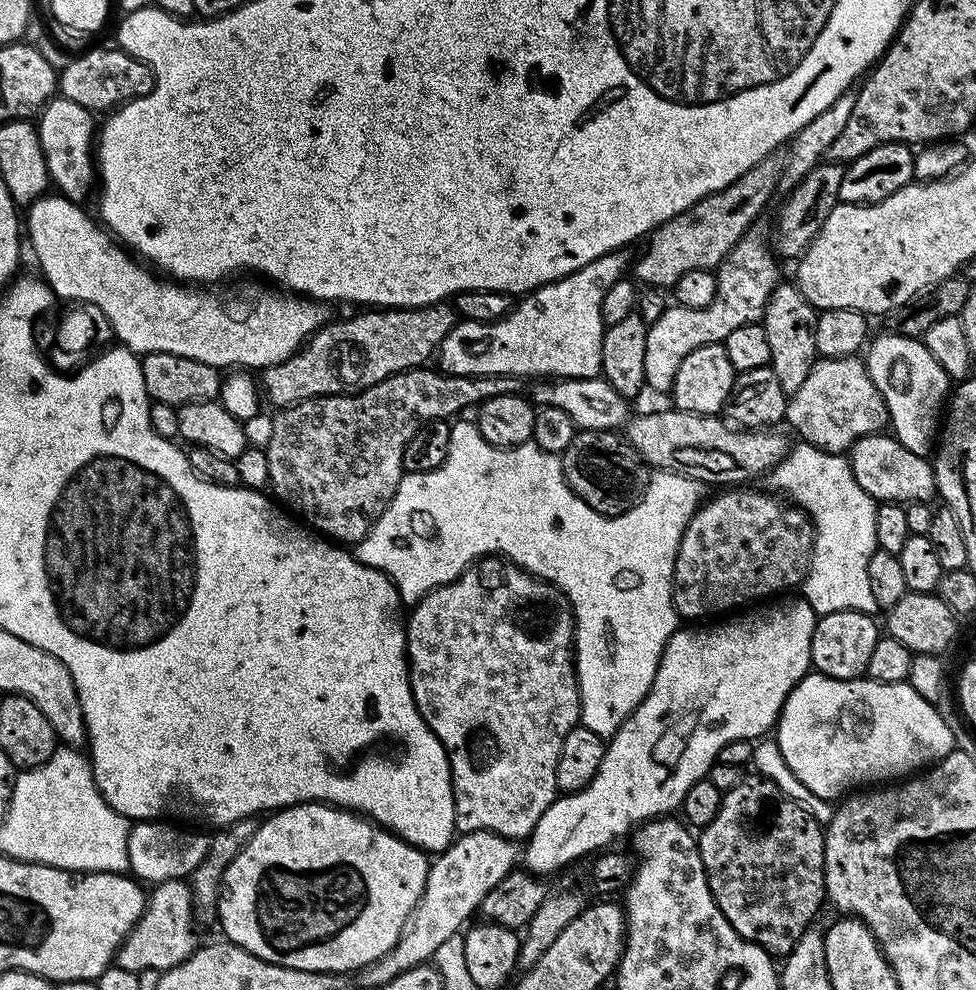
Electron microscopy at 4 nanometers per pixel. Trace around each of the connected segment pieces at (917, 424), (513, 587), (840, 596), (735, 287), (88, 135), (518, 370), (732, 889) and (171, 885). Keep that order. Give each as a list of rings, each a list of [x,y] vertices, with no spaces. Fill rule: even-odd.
[[[899,334],[888,335],[892,336],[880,336],[876,341],[873,339],[867,345],[868,373],[874,386],[878,386],[878,394],[882,394],[882,398],[886,402],[891,435],[895,436],[898,442],[902,442],[902,446],[906,446],[906,450],[912,451],[913,454],[925,458],[931,457],[938,444],[938,433],[942,428],[942,413],[945,411],[946,401],[950,396],[949,374],[935,360],[923,339]]]
[[[484,558],[479,562],[473,563],[460,573],[459,578],[449,584],[442,584],[427,592],[422,599],[416,604],[411,605],[410,611],[406,616],[406,639],[408,642],[408,677],[410,678],[410,686],[412,687],[412,697],[418,706],[418,714],[422,714],[422,718],[426,722],[426,726],[430,726],[430,730],[442,742],[442,746],[448,755],[448,765],[452,771],[452,793],[454,794],[454,822],[456,823],[457,833],[466,832],[493,832],[499,836],[506,837],[507,840],[515,840],[517,842],[527,841],[532,835],[534,826],[538,826],[538,818],[542,818],[542,814],[546,814],[546,810],[551,806],[557,798],[556,790],[556,771],[558,770],[558,754],[562,754],[562,742],[566,742],[566,734],[570,734],[572,728],[580,724],[580,687],[576,681],[576,662],[574,659],[574,645],[576,643],[576,619],[572,616],[572,608],[568,605],[568,600],[560,589],[555,588],[553,584],[547,584],[544,580],[539,580],[536,576],[531,576],[529,572],[519,568],[503,558]]]
[[[796,442],[789,447],[782,462],[767,473],[767,480],[769,489],[787,498],[795,507],[803,508],[812,522],[812,565],[804,578],[802,599],[810,602],[817,617],[842,610],[875,613],[877,607],[874,594],[870,594],[868,563],[877,549],[874,534],[877,501],[858,486],[849,457]]]
[[[756,231],[745,232],[744,237],[728,251],[720,267],[715,269],[718,290],[714,290],[714,302],[710,302],[710,306],[702,310],[668,306],[662,316],[648,326],[644,382],[649,389],[671,393],[678,366],[682,366],[682,358],[686,358],[686,354],[694,354],[698,346],[723,342],[732,331],[738,330],[738,326],[763,321],[766,302],[781,276],[769,241],[767,244],[763,234]]]
[[[57,95],[48,101],[39,113],[40,132],[38,142],[42,146],[42,154],[46,158],[48,179],[54,185],[55,191],[68,200],[83,201],[88,192],[88,183],[93,183],[97,171],[94,159],[94,133],[97,131],[97,121],[92,121],[93,113],[83,108],[77,102]]]
[[[617,250],[608,252],[604,256],[594,258],[594,262],[590,262],[586,266],[582,266],[578,270],[574,270],[570,274],[566,274],[560,280],[551,280],[549,284],[541,284],[540,287],[527,293],[523,297],[524,300],[515,305],[507,316],[503,316],[501,320],[495,320],[489,324],[482,322],[474,322],[473,320],[461,319],[450,330],[450,334],[446,334],[446,338],[441,342],[438,349],[439,371],[454,376],[519,376],[521,378],[529,378],[528,376],[540,376],[536,378],[590,378],[591,376],[600,376],[602,366],[602,342],[604,341],[605,325],[602,322],[602,298],[606,298],[606,290],[610,290],[610,286],[614,286],[614,282],[618,282],[625,275],[624,267],[629,267],[630,256],[628,260],[627,251]]]
[[[748,774],[734,790],[724,793],[722,806],[718,806],[718,814],[714,814],[714,822],[710,826],[702,829],[698,836],[700,845],[700,857],[702,866],[706,870],[706,882],[710,886],[710,894],[714,894],[714,902],[722,910],[726,922],[734,926],[734,930],[742,938],[762,946],[769,954],[776,958],[784,958],[789,952],[794,950],[802,934],[806,933],[808,928],[813,927],[816,915],[820,912],[820,907],[825,907],[826,897],[824,894],[824,833],[822,824],[808,812],[808,809],[798,801],[792,800],[779,789],[774,781],[759,774]]]
[[[187,879],[167,880],[155,885],[147,893],[142,918],[138,918],[138,922],[130,930],[128,937],[120,943],[120,948],[116,952],[116,959],[114,961],[115,967],[122,970],[130,970],[137,974],[142,970],[158,970],[163,974],[168,969],[178,966],[183,960],[190,958],[198,947],[196,928],[192,925],[192,920],[194,921],[192,886]]]

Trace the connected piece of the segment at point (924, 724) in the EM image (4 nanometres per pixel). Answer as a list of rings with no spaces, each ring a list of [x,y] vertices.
[[[815,670],[809,671],[792,687],[776,721],[774,739],[798,782],[811,794],[831,802],[865,786],[880,786],[911,777],[917,770],[927,769],[954,751],[950,726],[946,726],[939,707],[922,698],[908,683],[879,684],[867,678],[839,680]]]

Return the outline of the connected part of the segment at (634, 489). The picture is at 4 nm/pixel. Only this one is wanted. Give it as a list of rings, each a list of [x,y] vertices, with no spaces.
[[[577,431],[574,442],[562,454],[564,477],[569,486],[595,512],[604,516],[621,516],[641,500],[648,489],[650,465],[615,431]]]

